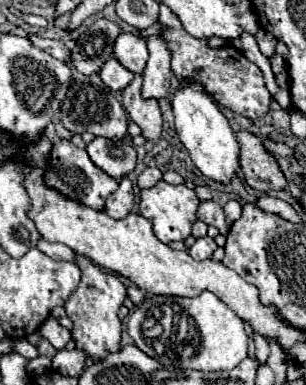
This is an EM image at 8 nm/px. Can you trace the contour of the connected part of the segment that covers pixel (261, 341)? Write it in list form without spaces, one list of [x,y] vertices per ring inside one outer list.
[[[254,333],[253,339],[255,339],[255,357],[261,361],[261,363],[265,363],[267,361],[267,357],[269,357],[269,343],[265,341],[265,337],[261,337],[259,333]]]

